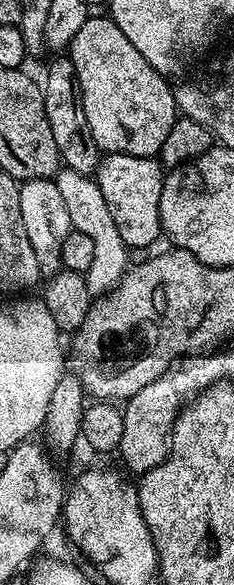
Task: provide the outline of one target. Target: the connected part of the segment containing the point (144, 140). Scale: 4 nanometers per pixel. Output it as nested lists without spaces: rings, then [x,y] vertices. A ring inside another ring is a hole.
[[[110,16],[87,18],[71,40],[69,57],[75,66],[75,80],[79,96],[83,99],[85,120],[89,120],[89,132],[93,132],[93,140],[99,145],[100,151],[155,158],[177,117],[172,83],[167,83],[170,81],[164,75],[158,74],[149,64],[149,60],[145,60],[145,56],[141,56],[141,52],[137,52],[137,48],[129,44],[125,32],[117,28]]]

